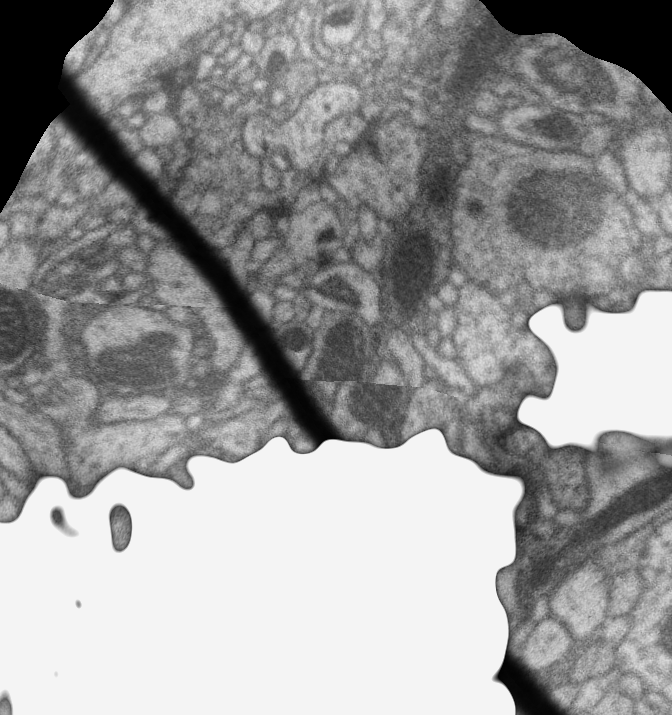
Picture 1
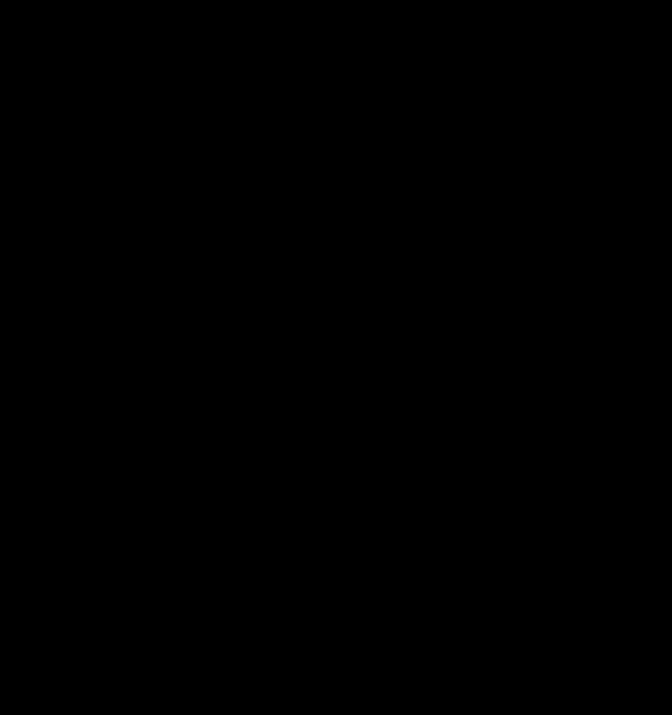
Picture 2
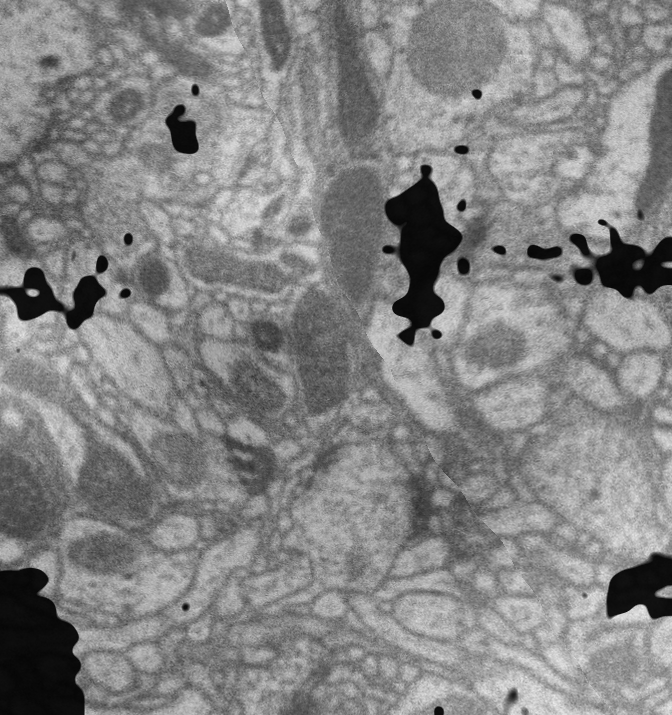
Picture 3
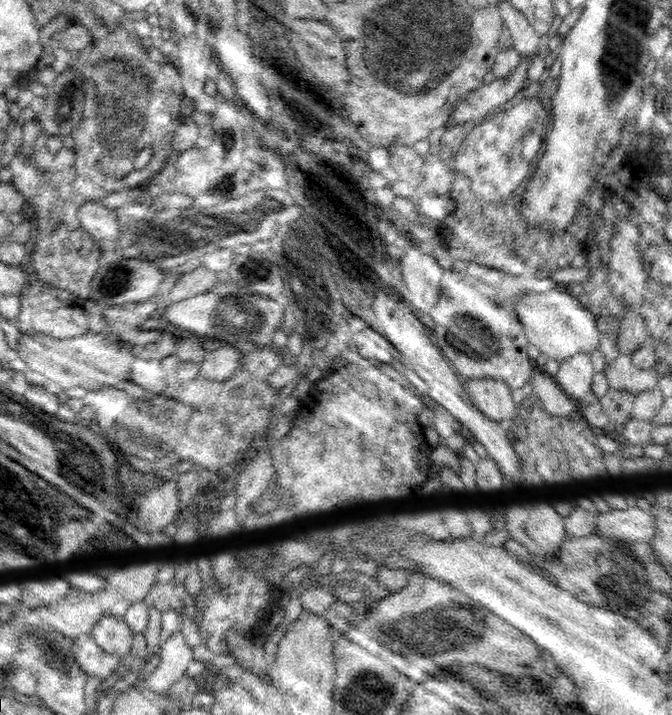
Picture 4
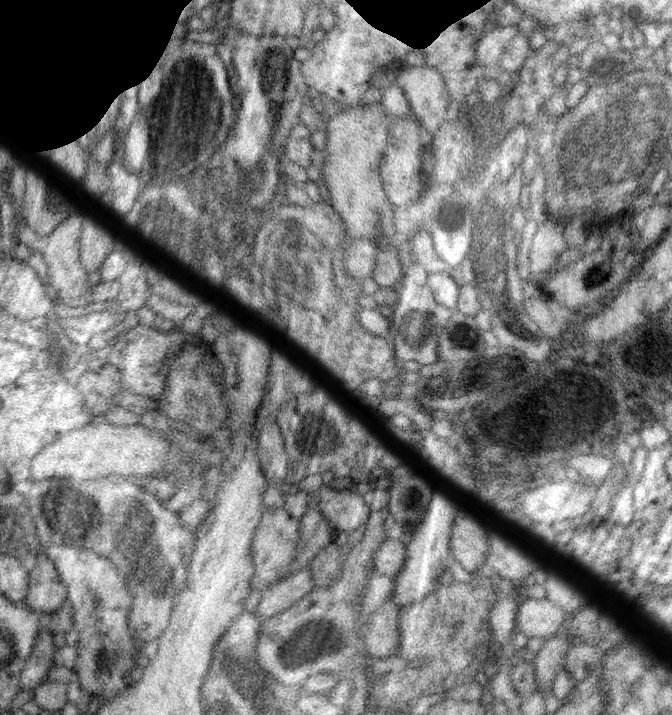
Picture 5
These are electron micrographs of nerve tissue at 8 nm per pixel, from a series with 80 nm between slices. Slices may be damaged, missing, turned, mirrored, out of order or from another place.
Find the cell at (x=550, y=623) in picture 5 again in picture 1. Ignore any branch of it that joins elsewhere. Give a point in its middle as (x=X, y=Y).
(x=545, y=644)

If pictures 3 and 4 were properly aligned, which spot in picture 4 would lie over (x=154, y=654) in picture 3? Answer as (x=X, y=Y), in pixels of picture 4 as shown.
(x=146, y=612)

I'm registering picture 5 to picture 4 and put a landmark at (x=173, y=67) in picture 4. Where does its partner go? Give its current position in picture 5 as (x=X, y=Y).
(x=647, y=196)

